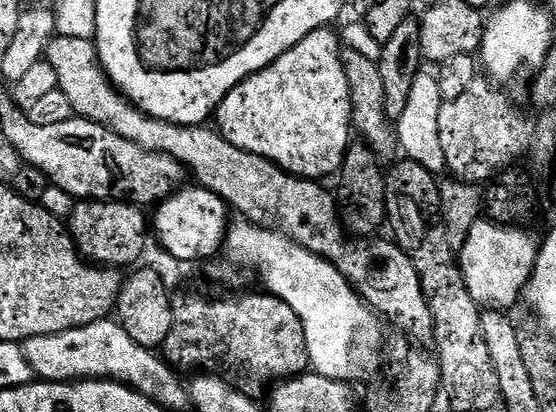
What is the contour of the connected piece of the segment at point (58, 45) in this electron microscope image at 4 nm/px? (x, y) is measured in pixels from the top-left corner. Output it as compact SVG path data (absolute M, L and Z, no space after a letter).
M56 35L49 43L45 60L49 63L49 67L53 67L57 75L58 88L68 97L76 117L84 117L86 121L97 123L121 135L121 139L129 139L131 143L145 147L147 151L167 153L173 159L182 161L189 170L190 176L192 173L199 180L196 182L202 188L216 193L234 212L236 209L243 216L240 218L262 229L285 235L293 243L305 247L305 251L323 257L335 265L337 271L341 271L344 279L351 284L352 289L375 310L380 318L388 317L397 328L408 333L415 341L430 342L434 338L435 321L431 317L427 296L421 291L421 279L417 275L417 267L413 267L409 255L405 255L405 251L401 251L391 239L386 239L387 241L361 239L351 243L349 241L351 239L345 234L339 207L332 190L330 193L329 190L322 189L319 186L322 184L318 180L295 177L291 173L286 173L280 165L275 165L261 155L253 155L249 151L241 151L241 147L233 147L223 138L223 134L214 128L203 125L174 125L140 112L112 85L106 71L99 63L99 52L96 51L95 42L92 39L69 39Z

